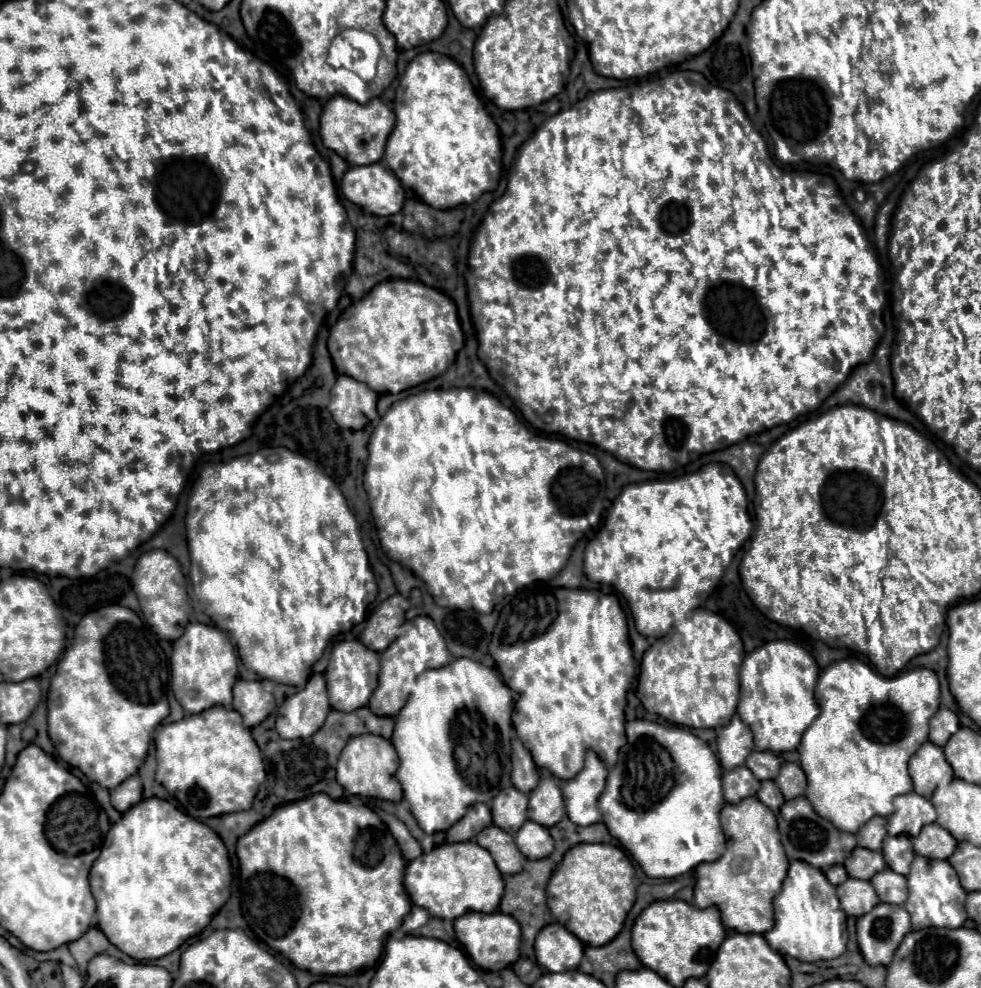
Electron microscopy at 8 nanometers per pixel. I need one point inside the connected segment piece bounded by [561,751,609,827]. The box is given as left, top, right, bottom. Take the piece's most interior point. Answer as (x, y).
(581, 793)

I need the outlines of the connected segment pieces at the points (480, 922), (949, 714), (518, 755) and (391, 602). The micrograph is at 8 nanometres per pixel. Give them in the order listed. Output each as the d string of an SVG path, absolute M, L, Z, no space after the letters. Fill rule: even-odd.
M469 913L455 919L455 933L459 943L465 947L473 963L485 971L501 971L513 965L519 957L519 941L521 941L521 927L519 923L505 913Z
M941 707L941 709L937 711L937 715L933 715L933 719L931 719L929 741L935 743L935 745L939 745L939 747L943 747L957 729L959 729L959 719L957 719L957 715L955 715L951 709Z
M517 737L511 741L511 745L513 745L513 751L511 751L511 763L513 763L511 781L519 791L529 793L539 781L539 767L535 765L529 749Z
M393 595L385 599L369 615L365 629L361 633L361 643L373 651L383 651L399 635L399 627L405 623L405 611L409 601L403 595Z

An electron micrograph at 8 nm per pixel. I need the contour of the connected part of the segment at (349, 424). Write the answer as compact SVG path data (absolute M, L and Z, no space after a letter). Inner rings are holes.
M339 375L331 389L329 411L339 427L363 429L369 421L377 419L377 393L365 383L349 375Z

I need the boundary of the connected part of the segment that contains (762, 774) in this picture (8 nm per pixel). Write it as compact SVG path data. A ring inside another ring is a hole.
M753 751L745 765L753 771L753 775L757 775L759 781L775 779L781 767L781 757L771 751Z

